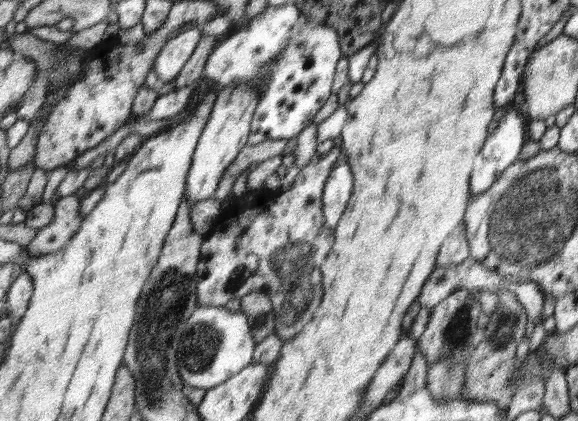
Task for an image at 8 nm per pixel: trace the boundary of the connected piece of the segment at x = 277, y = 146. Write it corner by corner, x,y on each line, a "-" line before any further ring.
275,139
266,140
256,145
244,146
229,169
225,171
213,198
218,202
228,199
234,182
242,172
253,164
262,163
275,155
280,155
283,153
286,143
287,139

